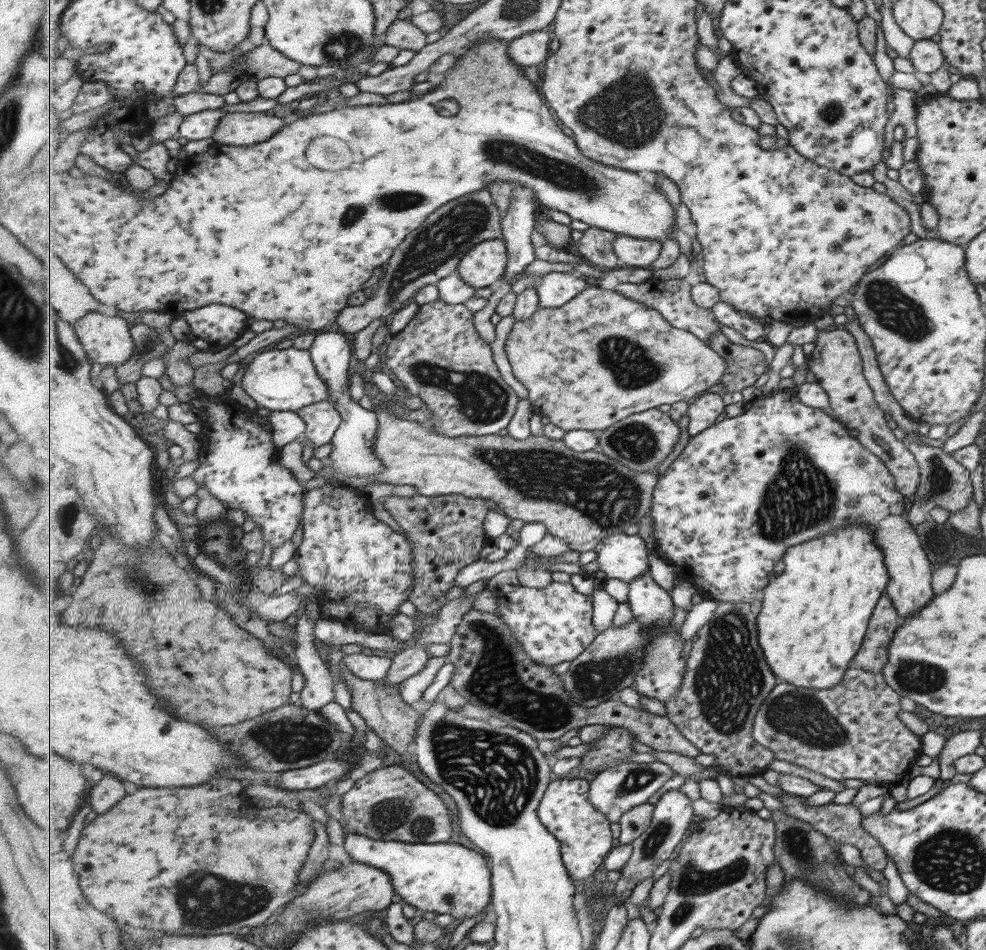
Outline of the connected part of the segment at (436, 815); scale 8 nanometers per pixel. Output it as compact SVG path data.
M402 764L375 769L358 780L345 794L342 808L346 835L359 833L375 840L408 844L438 844L453 842L451 814L445 802L419 782Z

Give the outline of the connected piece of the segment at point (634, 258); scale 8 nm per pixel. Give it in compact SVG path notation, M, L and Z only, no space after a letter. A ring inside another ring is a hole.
M620 235L614 242L615 254L628 267L649 268L661 254L663 244L660 240L635 238Z

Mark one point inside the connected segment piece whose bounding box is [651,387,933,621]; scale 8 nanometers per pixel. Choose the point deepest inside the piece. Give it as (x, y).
(742, 492)

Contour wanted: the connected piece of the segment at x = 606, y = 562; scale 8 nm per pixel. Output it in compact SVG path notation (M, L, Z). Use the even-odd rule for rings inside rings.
M616 532L610 534L597 548L599 568L607 578L620 578L634 582L649 572L649 550L641 536Z

